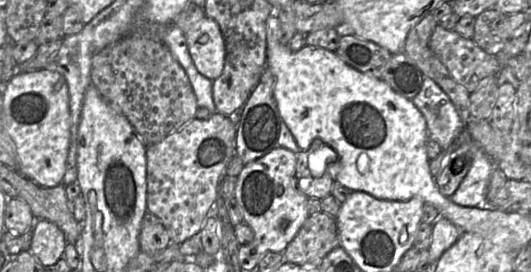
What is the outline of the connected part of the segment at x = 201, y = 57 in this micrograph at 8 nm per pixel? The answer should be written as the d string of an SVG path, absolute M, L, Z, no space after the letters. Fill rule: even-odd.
M205 16L185 37L199 73L212 81L218 78L225 64L225 40L217 22Z

